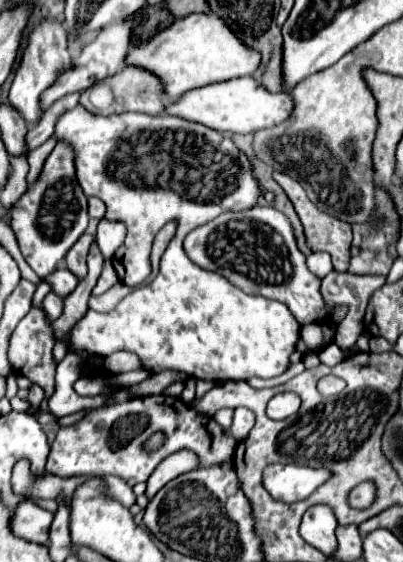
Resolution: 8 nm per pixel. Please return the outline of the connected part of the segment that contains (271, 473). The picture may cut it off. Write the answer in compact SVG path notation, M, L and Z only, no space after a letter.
M297 463L288 464L273 464L268 465L264 469L264 487L268 489L268 493L276 499L276 501L288 501L288 503L294 503L294 501L302 501L306 499L310 493L314 493L318 489L318 483L326 483L328 479L332 477L332 471L330 469L312 469L312 467L300 467Z

